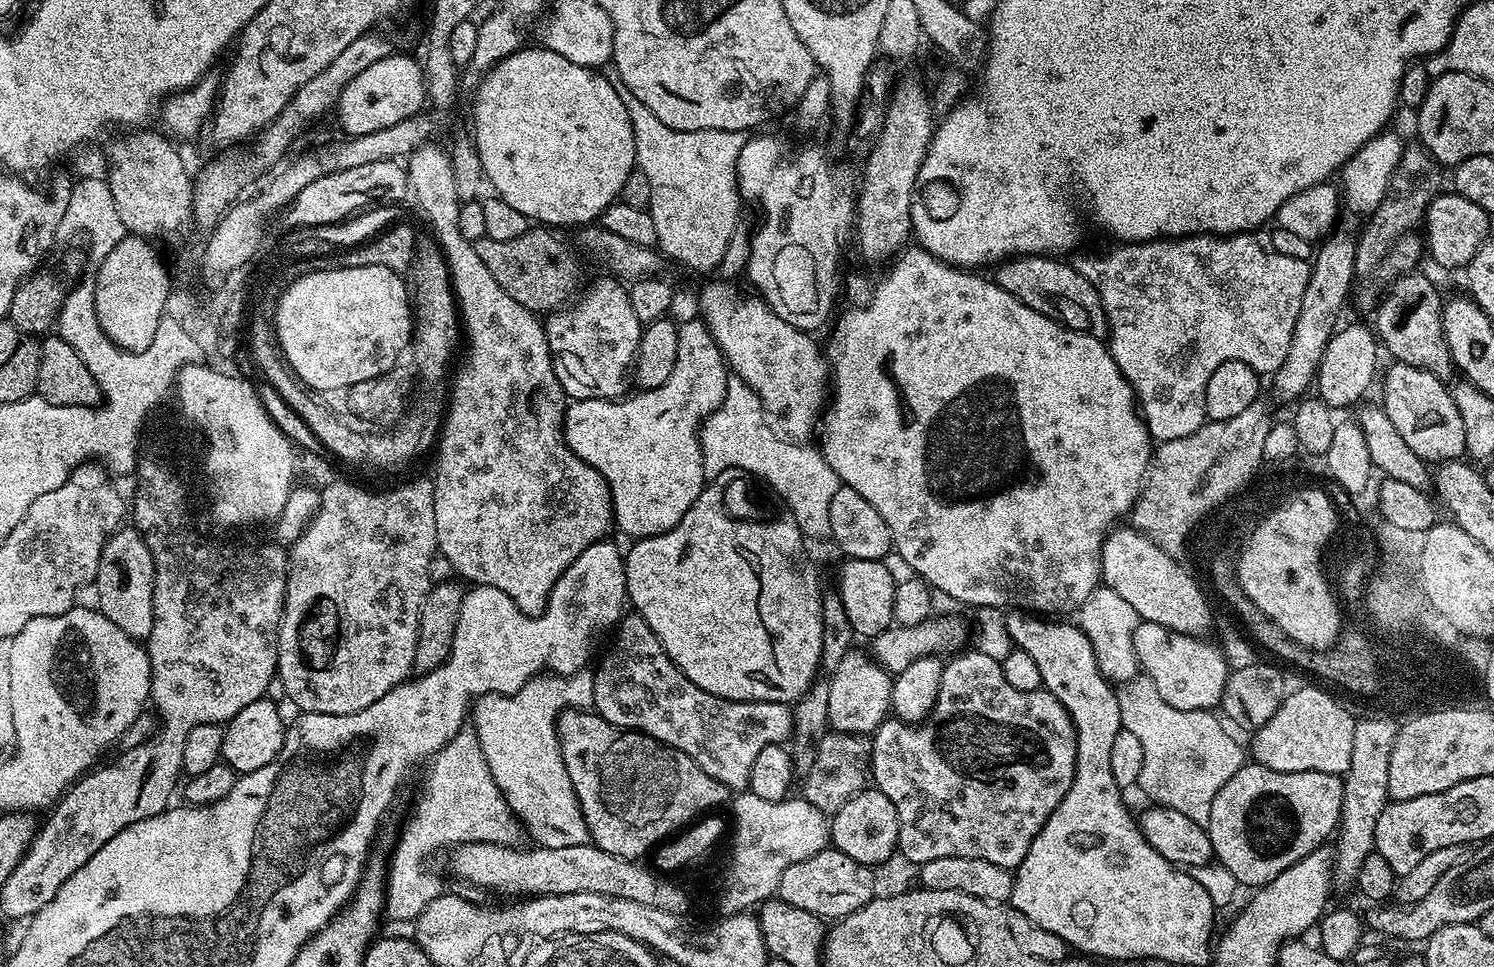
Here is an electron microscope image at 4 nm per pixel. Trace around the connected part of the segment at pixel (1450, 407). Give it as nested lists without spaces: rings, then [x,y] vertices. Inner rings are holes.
[[[1399,362],[1389,365],[1384,376],[1382,407],[1390,422],[1394,422],[1394,430],[1402,434],[1406,446],[1425,462],[1461,459],[1465,455],[1466,430],[1462,427],[1462,414],[1458,414],[1458,406],[1454,406],[1449,385],[1418,366]]]

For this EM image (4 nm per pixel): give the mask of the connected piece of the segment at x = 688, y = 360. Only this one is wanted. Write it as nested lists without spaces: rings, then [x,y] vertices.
[[[703,319],[679,325],[676,333],[678,354],[674,357],[674,370],[670,370],[670,378],[666,378],[662,386],[647,389],[646,394],[640,394],[644,396],[629,395],[619,402],[598,398],[572,400],[564,410],[564,441],[575,456],[594,466],[594,470],[606,478],[612,495],[615,527],[621,528],[631,538],[657,536],[678,526],[678,522],[682,522],[682,514],[694,506],[706,483],[700,449],[700,425],[724,401],[728,389],[729,377],[724,376],[724,357]]]

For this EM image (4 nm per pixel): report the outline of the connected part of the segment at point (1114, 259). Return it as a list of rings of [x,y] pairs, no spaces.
[[[1267,231],[1235,232],[1232,236],[1182,236],[1179,238],[1165,238],[1162,240],[1146,240],[1143,242],[1120,242],[1109,252],[1100,252],[1097,256],[1080,256],[1074,260],[1074,266],[1098,290],[1102,298],[1102,306],[1106,310],[1108,319],[1108,334],[1106,343],[1108,351],[1112,353],[1118,370],[1128,379],[1134,389],[1138,401],[1138,411],[1148,428],[1148,434],[1153,441],[1163,442],[1170,439],[1185,438],[1200,428],[1202,413],[1204,411],[1204,395],[1206,382],[1210,382],[1210,374],[1222,366],[1222,362],[1237,360],[1246,362],[1258,374],[1264,374],[1268,364],[1279,365],[1288,353],[1288,347],[1294,334],[1294,326],[1298,322],[1300,299],[1306,290],[1306,282],[1310,282],[1312,265],[1302,258],[1289,258],[1286,254],[1272,251],[1270,236]]]

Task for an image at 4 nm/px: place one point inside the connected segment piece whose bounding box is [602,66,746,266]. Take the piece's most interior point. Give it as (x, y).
(695, 199)

